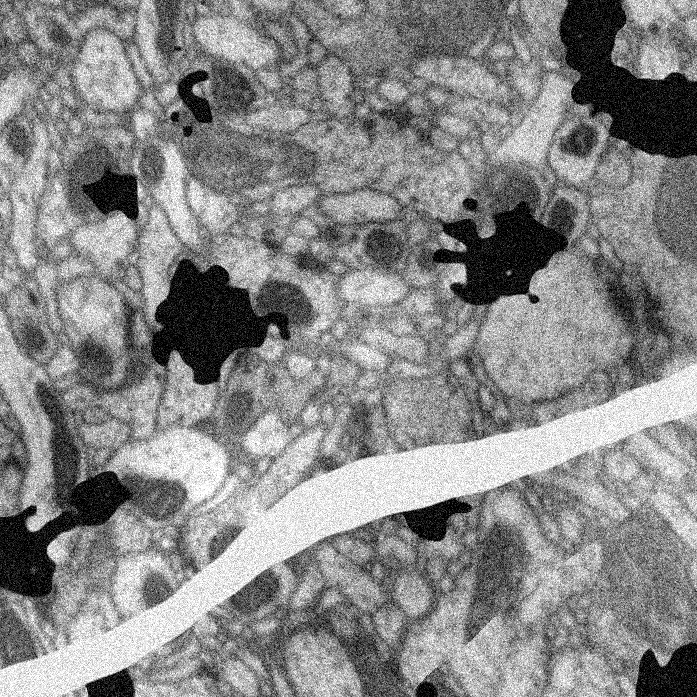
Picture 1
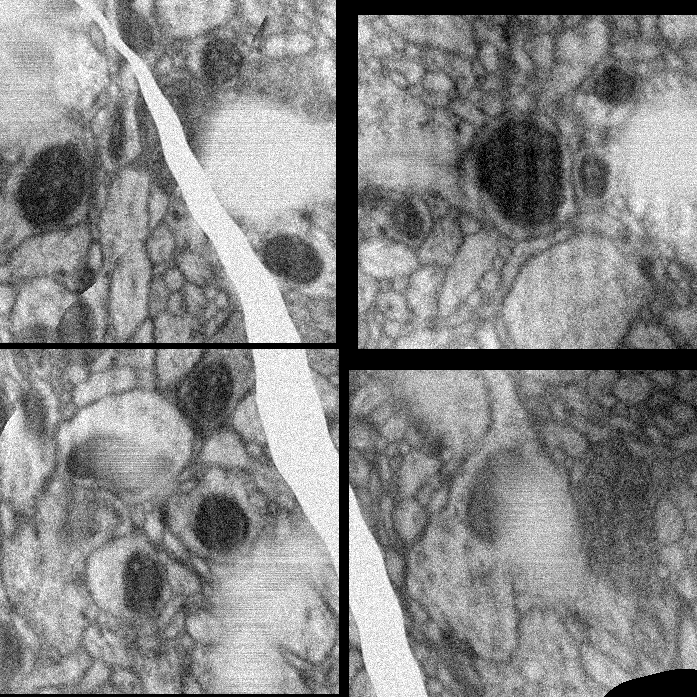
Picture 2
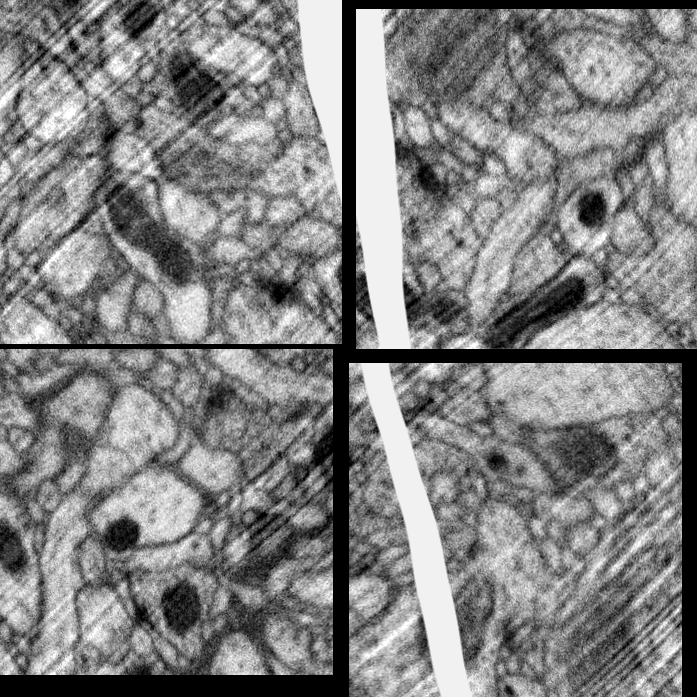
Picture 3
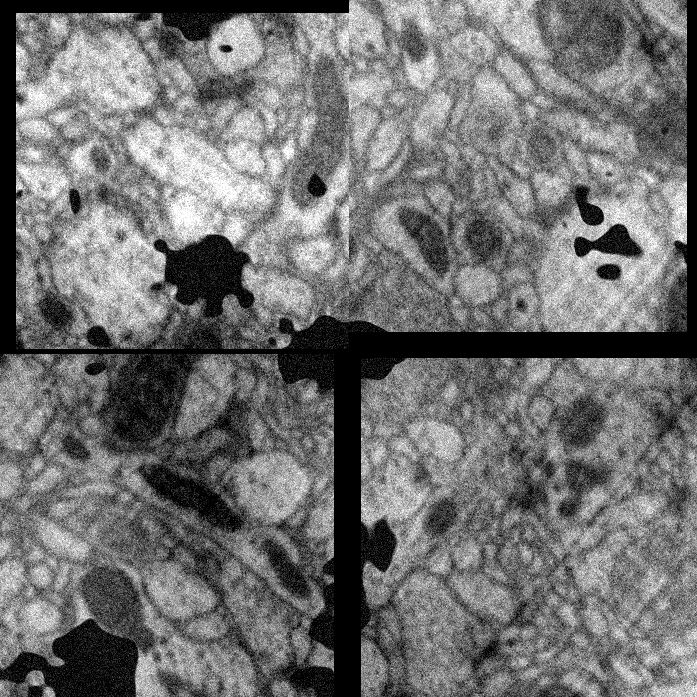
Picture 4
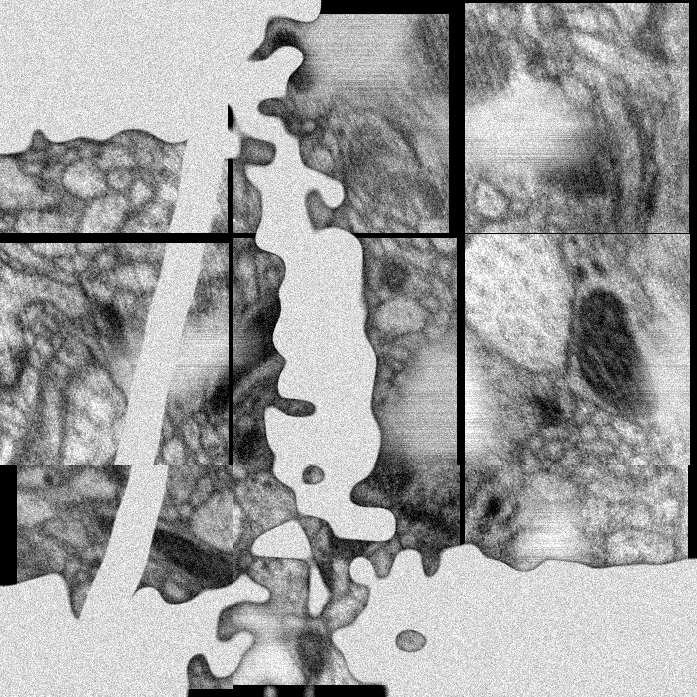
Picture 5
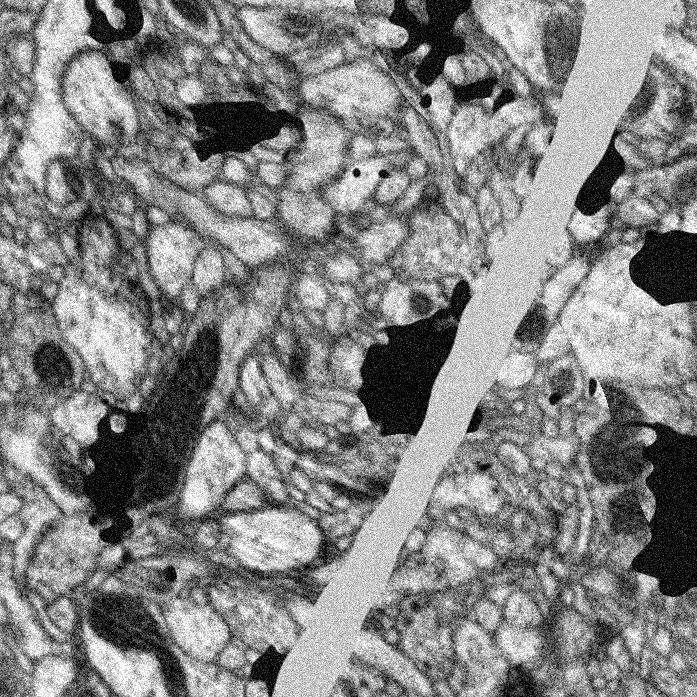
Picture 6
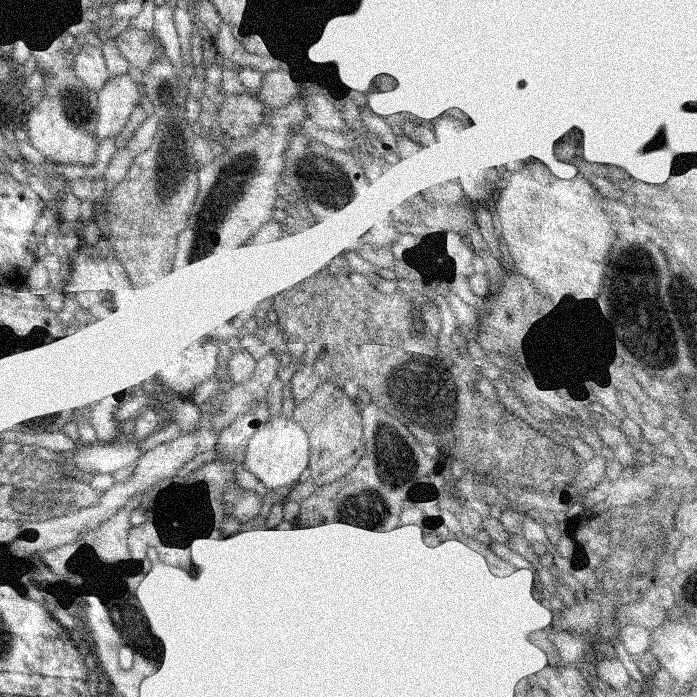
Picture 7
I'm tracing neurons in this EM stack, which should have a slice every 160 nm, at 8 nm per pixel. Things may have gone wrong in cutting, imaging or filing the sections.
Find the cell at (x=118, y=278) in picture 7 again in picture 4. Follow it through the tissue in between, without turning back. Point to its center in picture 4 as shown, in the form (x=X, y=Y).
(x=208, y=389)

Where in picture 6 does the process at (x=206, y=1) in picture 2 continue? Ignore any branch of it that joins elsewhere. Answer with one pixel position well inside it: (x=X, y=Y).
(x=352, y=91)

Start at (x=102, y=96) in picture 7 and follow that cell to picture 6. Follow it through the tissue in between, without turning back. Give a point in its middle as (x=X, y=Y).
(x=208, y=271)

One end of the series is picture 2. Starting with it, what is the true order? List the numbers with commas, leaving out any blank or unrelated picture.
2, 1, 3, 6, 4, 5, 7

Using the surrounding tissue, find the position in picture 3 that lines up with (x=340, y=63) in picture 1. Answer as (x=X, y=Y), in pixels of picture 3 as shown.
(x=294, y=76)

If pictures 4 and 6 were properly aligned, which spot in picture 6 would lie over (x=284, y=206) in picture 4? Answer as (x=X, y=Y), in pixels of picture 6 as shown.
(x=263, y=239)

